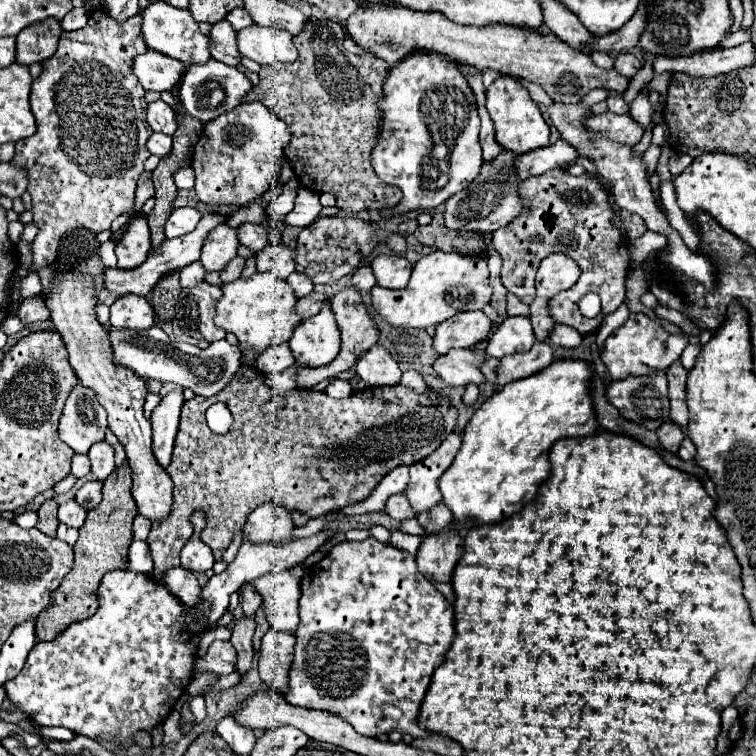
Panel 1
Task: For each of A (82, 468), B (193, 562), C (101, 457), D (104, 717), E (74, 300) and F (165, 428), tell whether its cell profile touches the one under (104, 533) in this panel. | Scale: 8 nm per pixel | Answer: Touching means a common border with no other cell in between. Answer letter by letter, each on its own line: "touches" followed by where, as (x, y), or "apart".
A: apart
B: apart
C: touches (108, 474)
D: touches (87, 617)
E: touches (131, 486)
F: apart

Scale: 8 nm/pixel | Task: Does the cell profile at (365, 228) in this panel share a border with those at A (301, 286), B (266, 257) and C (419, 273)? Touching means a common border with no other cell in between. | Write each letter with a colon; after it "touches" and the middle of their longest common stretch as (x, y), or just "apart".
A: touches (306, 277)
B: touches (294, 260)
C: apart

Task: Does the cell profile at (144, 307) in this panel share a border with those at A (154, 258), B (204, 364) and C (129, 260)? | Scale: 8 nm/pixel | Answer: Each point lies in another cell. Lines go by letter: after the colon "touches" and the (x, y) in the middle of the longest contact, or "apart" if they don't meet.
A: touches (132, 293)
B: touches (130, 329)
C: apart

